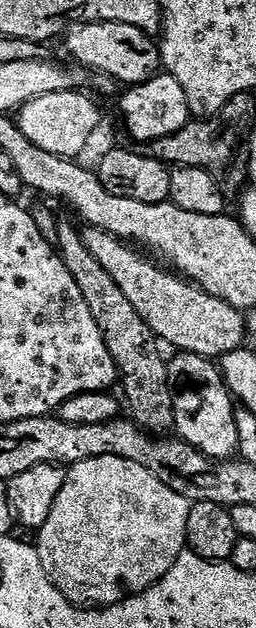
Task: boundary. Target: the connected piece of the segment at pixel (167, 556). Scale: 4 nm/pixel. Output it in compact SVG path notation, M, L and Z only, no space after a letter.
M104 455L96 459L84 459L66 469L64 487L52 503L52 511L44 527L37 530L36 548L48 579L69 601L83 607L119 605L127 597L136 597L153 589L158 582L173 573L176 559L187 548L188 511L191 501L172 491L148 467L132 463L132 459L120 459L116 455Z

